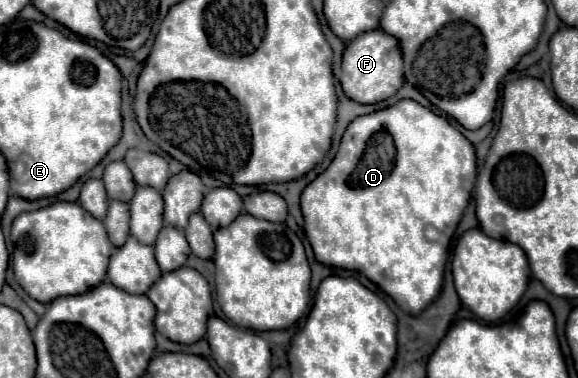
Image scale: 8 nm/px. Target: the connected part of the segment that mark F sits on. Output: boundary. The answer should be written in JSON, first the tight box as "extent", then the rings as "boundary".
{"extent":[341,29,403,103],"boundary":[[[381,29],[357,35],[357,39],[353,39],[343,53],[341,69],[341,87],[345,95],[357,103],[385,101],[395,95],[403,85],[403,59],[399,43],[395,37],[387,35]]]}

